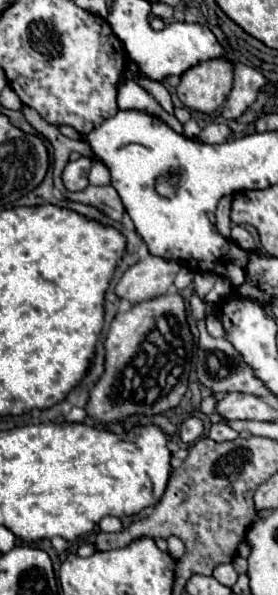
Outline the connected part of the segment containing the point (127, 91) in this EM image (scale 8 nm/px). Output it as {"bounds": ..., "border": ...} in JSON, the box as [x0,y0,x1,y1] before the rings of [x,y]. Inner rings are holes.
{"bounds":[117,69,183,133],"border":[[[127,69],[127,73],[123,73],[123,85],[119,85],[117,105],[119,105],[119,109],[137,109],[137,111],[155,115],[155,117],[163,119],[173,131],[183,133],[183,127],[177,121],[177,117],[173,117],[161,109],[161,105],[135,81],[131,69]]]}

